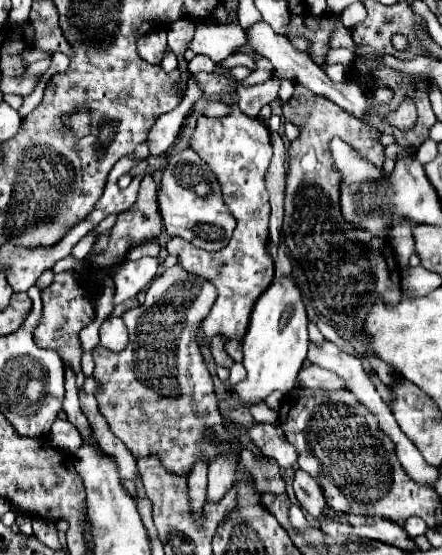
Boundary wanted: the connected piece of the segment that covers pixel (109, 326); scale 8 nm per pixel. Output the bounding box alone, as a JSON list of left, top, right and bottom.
[99,317,129,353]

